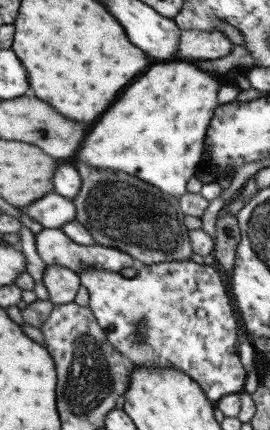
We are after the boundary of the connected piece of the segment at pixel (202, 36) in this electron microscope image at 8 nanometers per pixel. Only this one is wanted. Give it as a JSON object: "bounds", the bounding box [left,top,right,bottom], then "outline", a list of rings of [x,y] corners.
{"bounds":[175,28,234,60],"outline":[[[180,28],[180,42],[178,42],[178,49],[176,49],[175,60],[216,60],[228,56],[232,53],[234,45],[224,33],[217,29],[211,29],[210,32],[205,30],[196,30],[195,28]]]}

